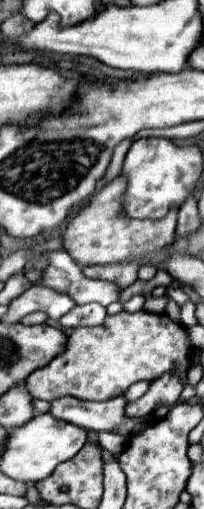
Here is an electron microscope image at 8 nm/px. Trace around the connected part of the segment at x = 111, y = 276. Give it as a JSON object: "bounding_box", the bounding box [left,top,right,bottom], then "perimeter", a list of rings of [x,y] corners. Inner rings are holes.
{"bounding_box":[83,263,141,289],"perimeter":[[[119,263],[119,265],[111,265],[111,267],[103,267],[103,265],[91,265],[85,267],[83,273],[87,277],[93,279],[105,279],[105,281],[113,281],[119,289],[129,287],[135,279],[137,279],[137,269],[141,263]]]}

